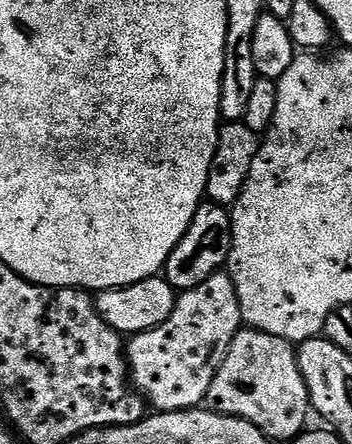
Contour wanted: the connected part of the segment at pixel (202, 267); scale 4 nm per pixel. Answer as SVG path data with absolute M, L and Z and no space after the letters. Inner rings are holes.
M206 200L195 212L195 220L191 220L191 228L187 228L183 240L175 244L175 252L171 252L171 256L165 261L163 276L178 292L199 288L203 280L226 269L232 243L232 213L226 207L220 206L218 202Z

